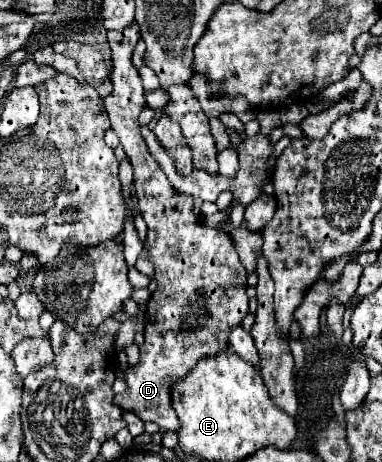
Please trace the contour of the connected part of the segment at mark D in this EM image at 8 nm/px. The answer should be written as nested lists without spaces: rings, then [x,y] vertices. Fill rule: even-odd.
[[[136,21],[124,29],[106,33],[112,49],[112,93],[104,99],[112,129],[124,147],[134,167],[134,183],[138,195],[138,209],[148,225],[148,239],[144,251],[156,269],[158,287],[152,293],[144,313],[144,345],[140,347],[140,363],[128,367],[124,373],[128,381],[128,395],[114,397],[122,409],[134,411],[142,421],[154,421],[162,431],[180,429],[180,419],[172,409],[170,385],[186,377],[188,371],[204,357],[228,349],[228,337],[234,327],[242,323],[248,313],[246,269],[234,249],[232,237],[220,227],[208,227],[200,215],[194,213],[192,197],[176,191],[164,171],[148,153],[140,135],[138,115],[146,105],[142,79],[132,65],[132,51],[140,41]]]

